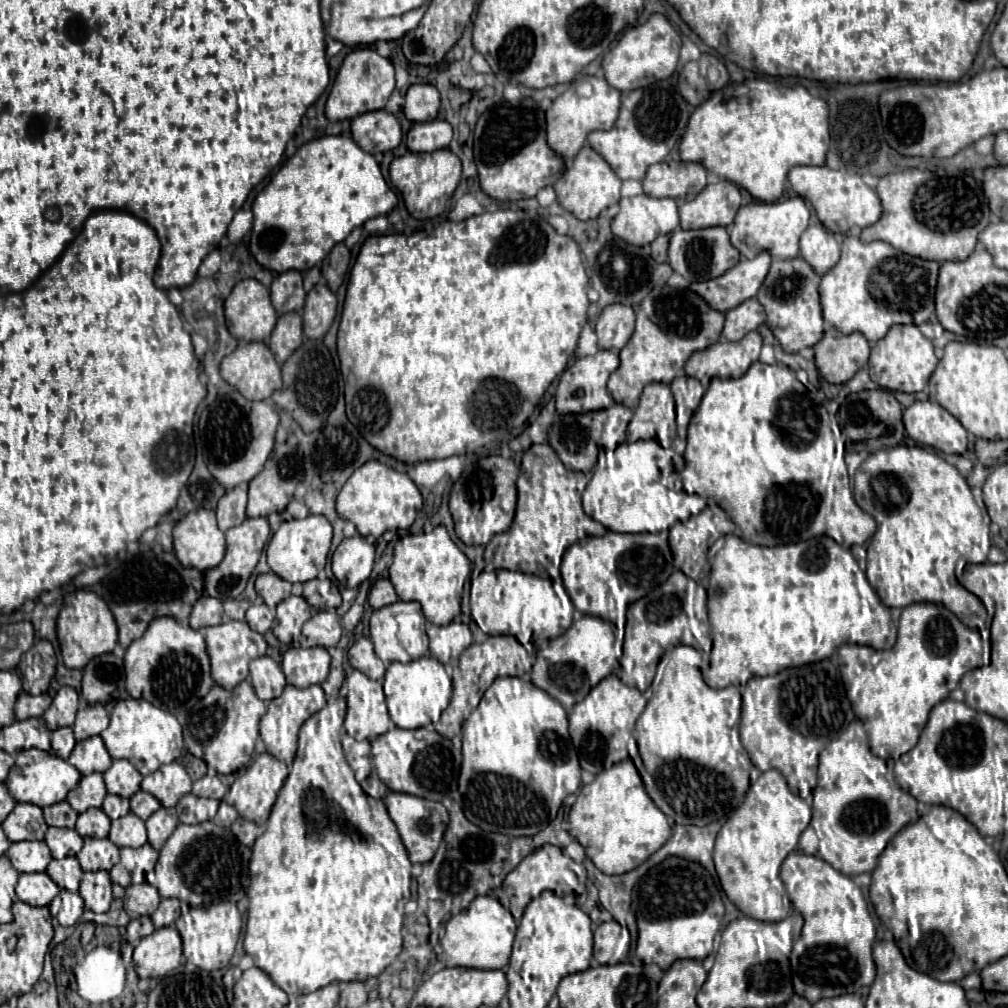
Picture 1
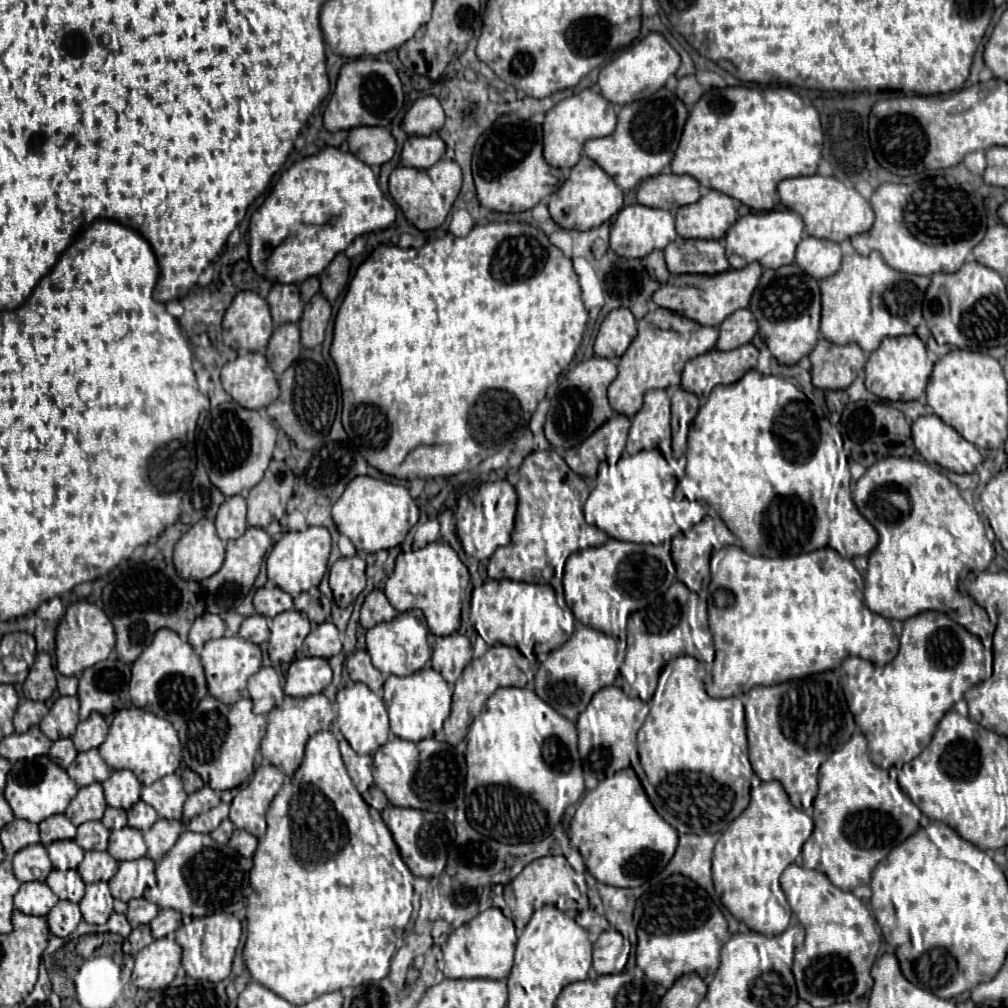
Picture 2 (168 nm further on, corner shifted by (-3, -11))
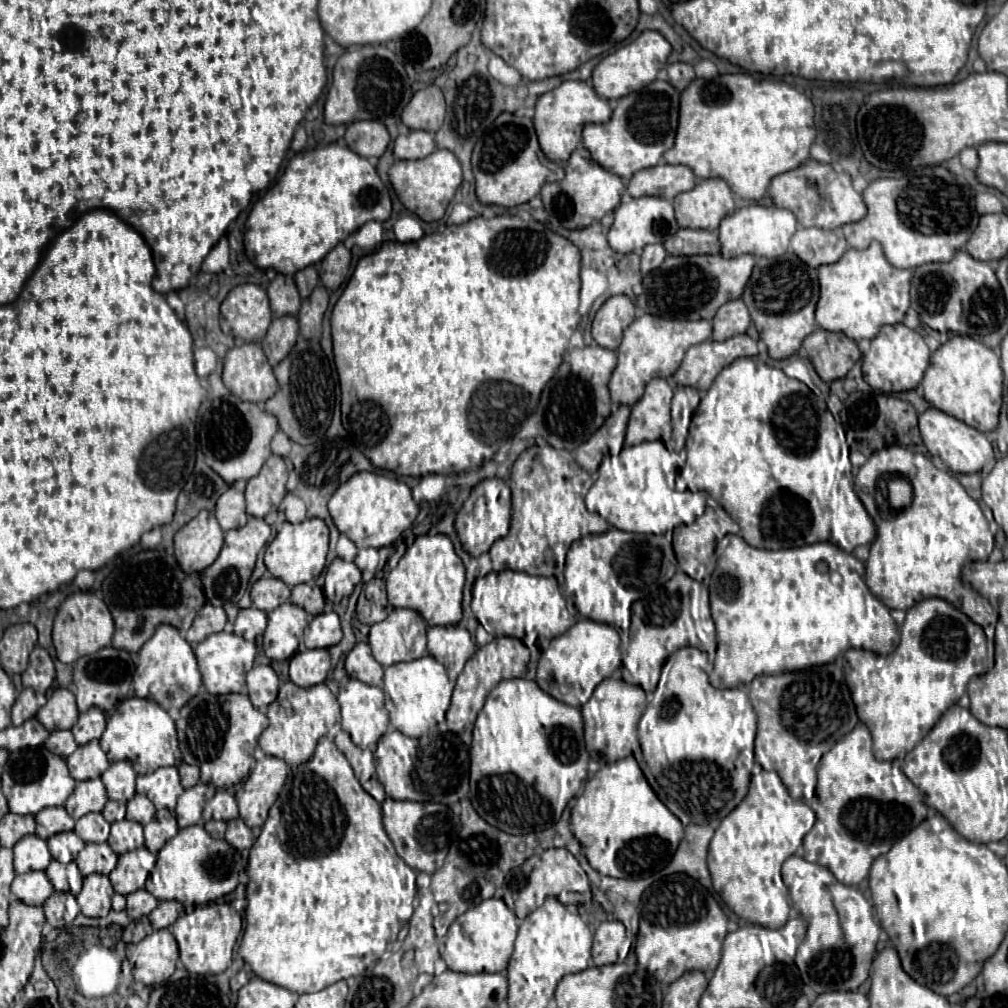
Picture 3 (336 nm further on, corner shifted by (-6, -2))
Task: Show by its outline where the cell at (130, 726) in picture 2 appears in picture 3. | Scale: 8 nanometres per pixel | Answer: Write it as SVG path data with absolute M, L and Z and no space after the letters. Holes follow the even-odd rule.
M132 697L122 701L112 717L108 719L106 731L100 737L100 747L114 761L130 761L136 773L154 773L160 767L176 765L176 751L178 751L178 737L172 717L152 699Z

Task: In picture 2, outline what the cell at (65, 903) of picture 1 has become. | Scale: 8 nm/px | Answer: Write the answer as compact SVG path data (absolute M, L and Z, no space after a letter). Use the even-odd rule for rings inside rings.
M61 900L55 904L55 908L51 908L51 912L47 914L47 924L51 934L67 938L77 924L81 922L81 912L77 904L71 904L69 900Z

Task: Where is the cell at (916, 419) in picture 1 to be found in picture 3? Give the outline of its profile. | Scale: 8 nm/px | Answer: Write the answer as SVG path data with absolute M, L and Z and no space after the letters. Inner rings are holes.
M930 407L918 415L918 427L920 427L922 441L924 441L926 449L930 451L930 455L940 457L948 465L948 469L954 473L978 473L978 471L982 471L984 463L994 459L994 447L986 439L984 433L968 427L966 423L958 421L952 415L942 413L936 407Z

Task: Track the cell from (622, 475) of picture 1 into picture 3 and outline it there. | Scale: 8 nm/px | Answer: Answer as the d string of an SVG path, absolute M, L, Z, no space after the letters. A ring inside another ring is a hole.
M660 440L644 441L634 447L624 447L618 455L618 467L608 459L598 469L598 481L586 495L586 507L590 513L598 513L610 525L622 531L662 535L674 529L680 519L674 511L672 493L675 479L686 463L687 452L670 452Z

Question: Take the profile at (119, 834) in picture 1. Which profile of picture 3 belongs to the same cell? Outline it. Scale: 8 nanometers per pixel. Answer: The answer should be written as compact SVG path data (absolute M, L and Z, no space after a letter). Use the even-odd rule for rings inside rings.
M116 821L110 829L110 837L108 837L110 847L114 847L114 851L118 855L144 847L144 833L142 833L142 825L136 821Z

